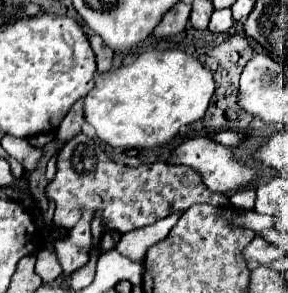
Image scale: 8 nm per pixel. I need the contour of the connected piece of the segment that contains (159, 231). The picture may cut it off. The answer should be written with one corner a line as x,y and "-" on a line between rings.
181,212
171,214
165,220
159,220
159,222
151,224
151,226
145,226
145,228
139,228
139,230
131,230
131,232
121,236
121,240
117,242
115,248
125,258
129,258
133,262
143,262
149,246
161,242
169,234
169,230
177,224
179,216
181,216

